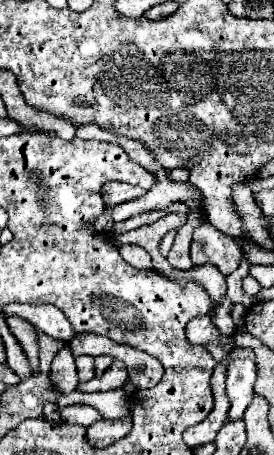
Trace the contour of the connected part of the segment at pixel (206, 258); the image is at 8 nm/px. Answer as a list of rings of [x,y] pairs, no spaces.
[[[202,224],[194,230],[194,240],[190,244],[190,258],[194,266],[212,264],[224,276],[228,276],[238,268],[240,256],[238,244],[212,224]]]

